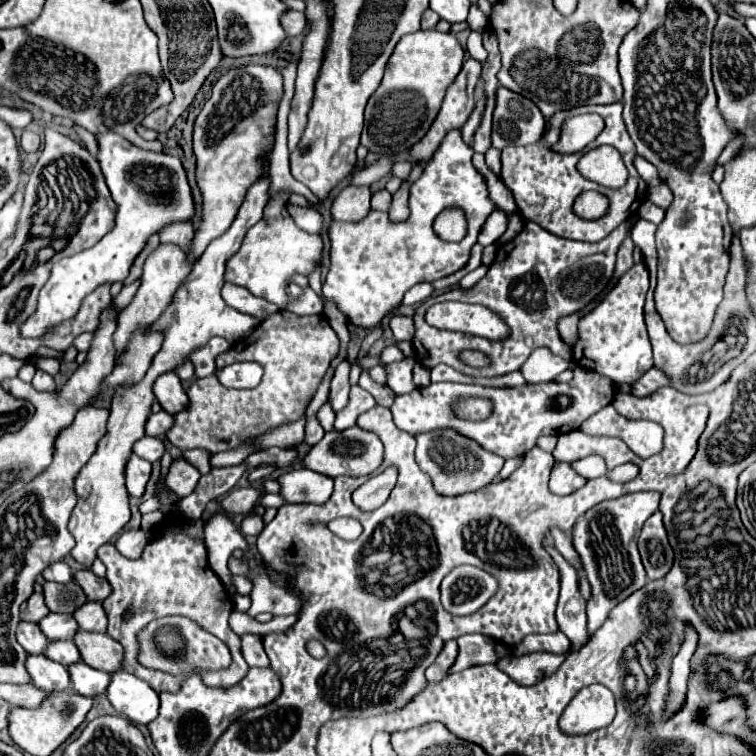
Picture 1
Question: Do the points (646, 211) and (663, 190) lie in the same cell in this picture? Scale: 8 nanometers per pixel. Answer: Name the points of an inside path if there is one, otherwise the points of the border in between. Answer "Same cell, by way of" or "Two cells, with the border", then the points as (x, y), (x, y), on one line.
Two cells, with the border (647, 200), (650, 200), (652, 203), (654, 203), (654, 205), (657, 205), (658, 207), (661, 207), (662, 209), (666, 210)

